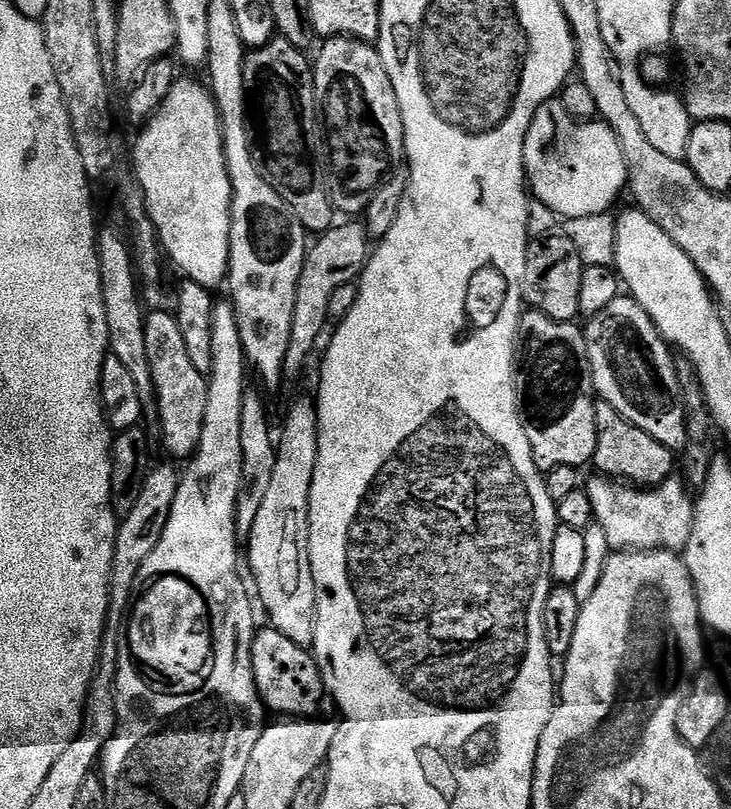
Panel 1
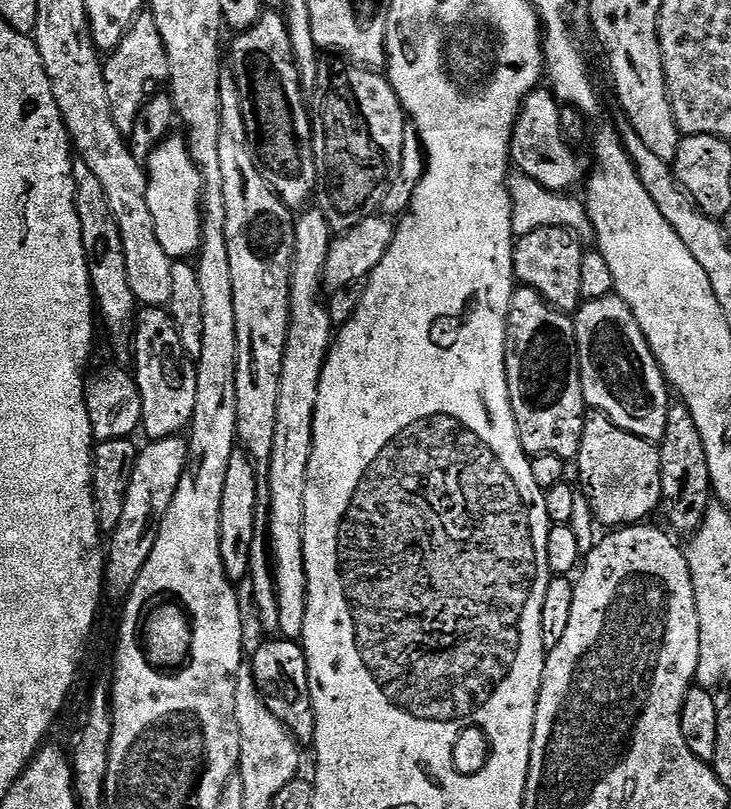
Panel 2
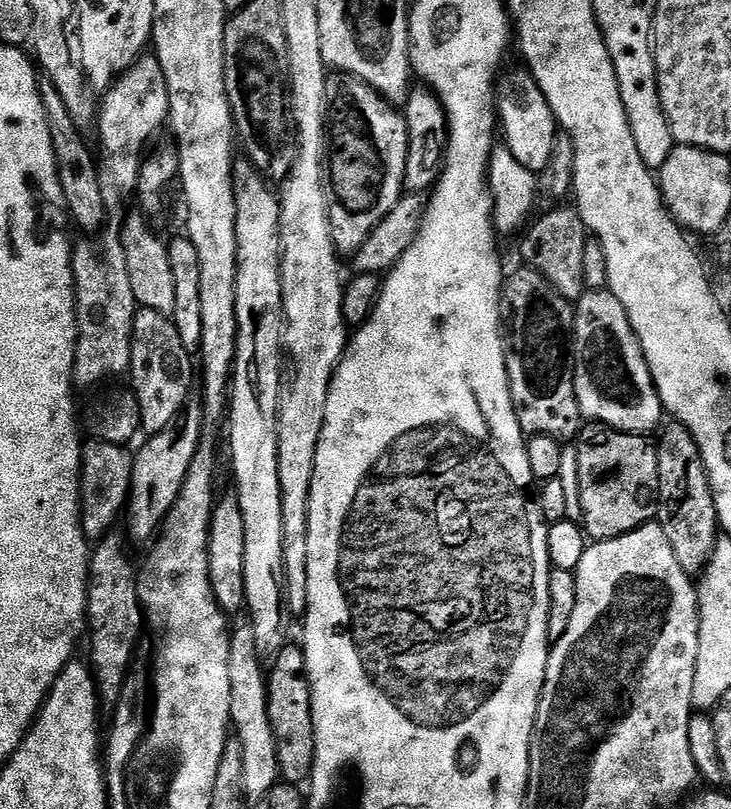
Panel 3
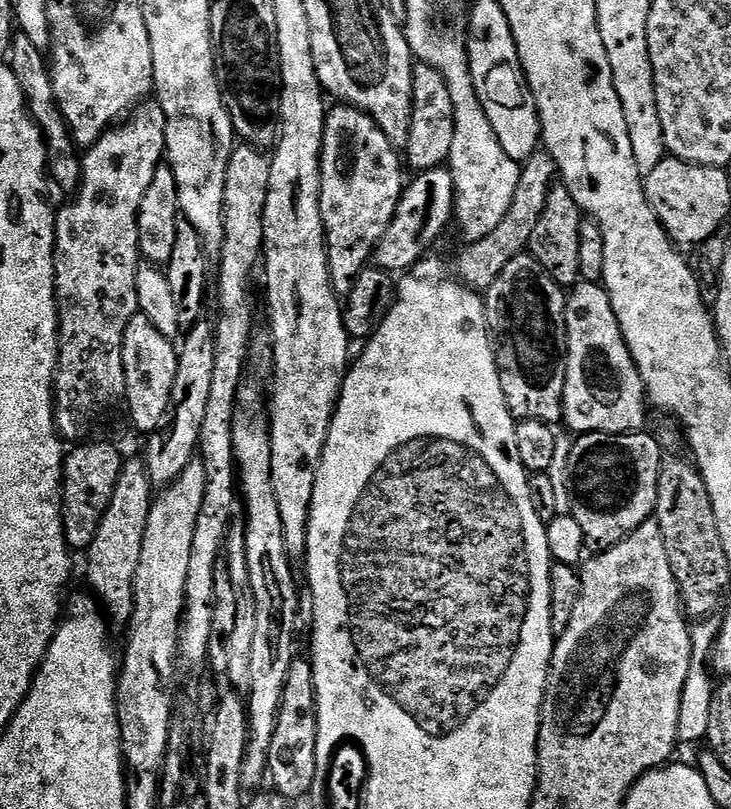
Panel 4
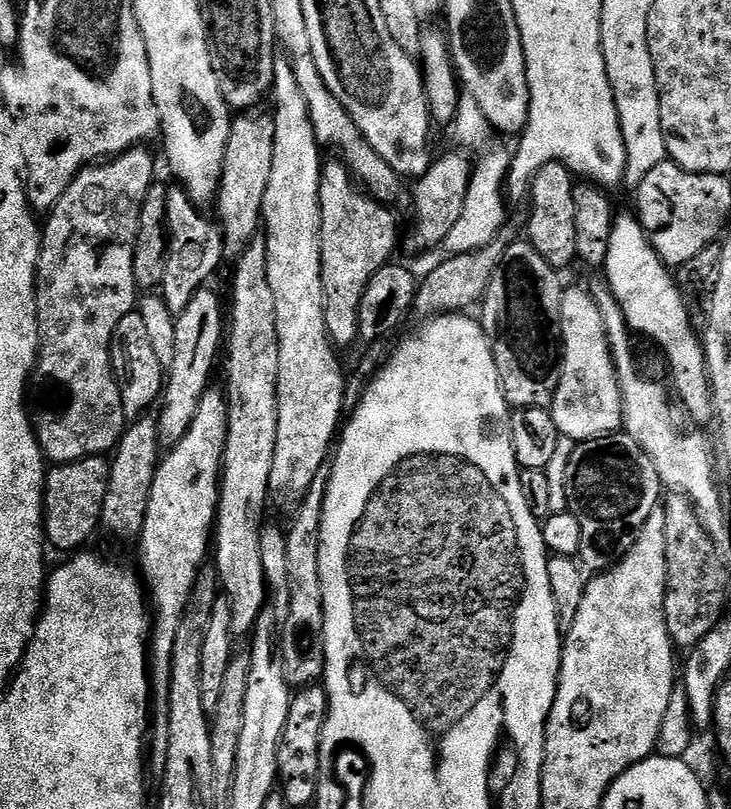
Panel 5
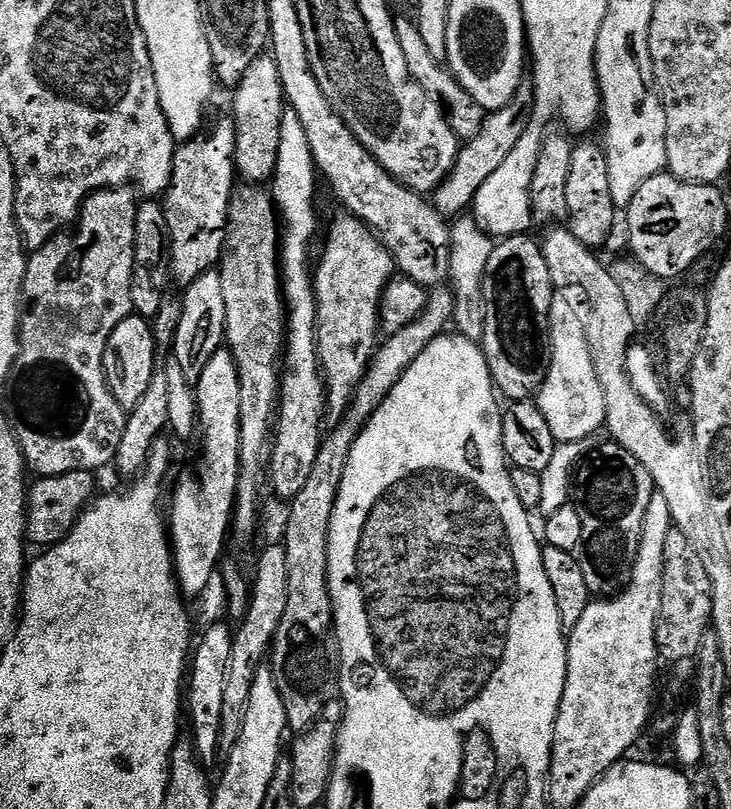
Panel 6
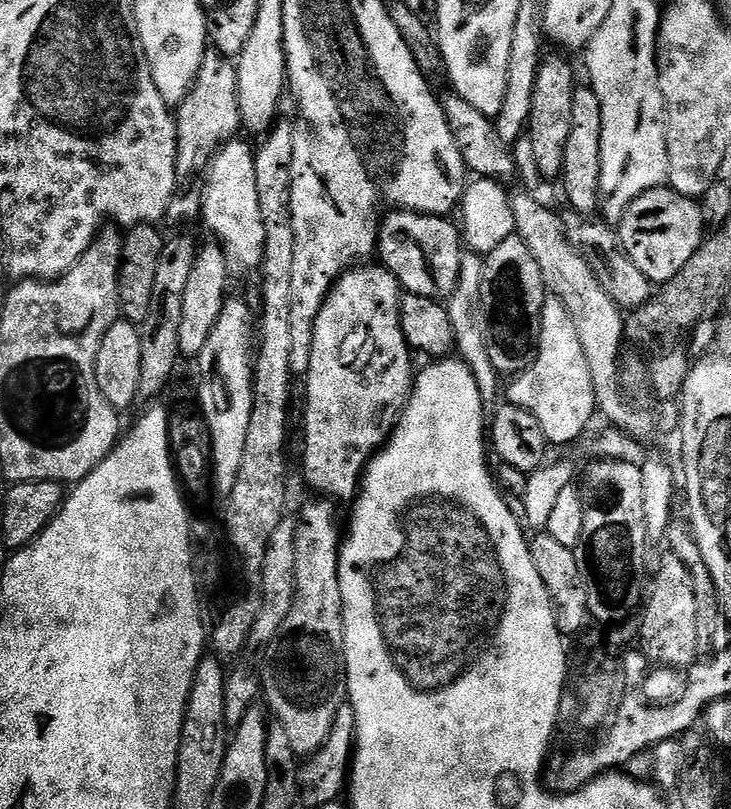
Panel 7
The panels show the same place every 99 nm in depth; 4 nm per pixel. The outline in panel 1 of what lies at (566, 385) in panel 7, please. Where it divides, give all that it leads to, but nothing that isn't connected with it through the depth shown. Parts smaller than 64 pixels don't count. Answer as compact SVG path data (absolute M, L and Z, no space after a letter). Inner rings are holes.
M621 294L606 310L587 321L584 341L595 395L603 403L614 406L631 424L662 442L662 446L683 449L689 438L684 401L680 399L678 378L674 374L676 362L640 303L631 295Z

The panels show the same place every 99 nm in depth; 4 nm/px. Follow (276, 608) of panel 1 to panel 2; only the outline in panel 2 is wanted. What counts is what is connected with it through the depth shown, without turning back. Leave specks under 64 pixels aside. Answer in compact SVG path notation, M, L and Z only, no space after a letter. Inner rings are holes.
M308 210L303 213L304 217L296 220L296 253L292 259L292 277L290 278L290 322L288 323L288 337L286 338L286 350L282 358L282 378L278 386L278 422L274 430L274 450L272 458L267 465L268 468L268 492L266 488L266 496L268 494L270 507L268 509L268 526L266 529L267 539L270 541L270 560L274 565L274 579L276 581L276 601L278 602L278 622L280 623L278 632L281 637L299 641L304 635L304 623L306 622L306 602L308 601L308 583L306 582L306 566L304 565L304 515L306 514L306 482L308 481L308 467L310 466L310 458L312 457L312 439L314 438L314 410L318 402L318 382L322 378L322 370L324 363L328 361L328 349L332 346L334 339L334 325L330 314L328 313L325 301L320 300L320 292L322 293L322 285L324 282L324 267L326 266L326 254L328 248L332 245L334 239L333 229L328 226L328 219L324 217L323 211L317 210L312 212Z

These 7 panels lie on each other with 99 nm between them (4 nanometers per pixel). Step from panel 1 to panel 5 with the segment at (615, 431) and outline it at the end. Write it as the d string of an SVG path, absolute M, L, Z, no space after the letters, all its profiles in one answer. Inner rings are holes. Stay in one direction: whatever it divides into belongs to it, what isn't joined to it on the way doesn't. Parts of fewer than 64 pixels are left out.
M626 434L581 440L570 455L565 474L567 511L582 526L578 560L589 573L599 574L620 563L641 528L662 500L660 475L642 446Z

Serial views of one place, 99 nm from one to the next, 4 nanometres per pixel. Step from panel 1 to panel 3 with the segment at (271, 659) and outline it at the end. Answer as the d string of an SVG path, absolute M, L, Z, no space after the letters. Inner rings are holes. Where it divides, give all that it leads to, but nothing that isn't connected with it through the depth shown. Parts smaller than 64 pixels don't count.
M286 646L274 657L271 664L266 672L268 717L276 739L280 780L300 786L311 777L316 757L316 731L312 717L312 685L306 670L304 649L300 646L296 646L296 648Z

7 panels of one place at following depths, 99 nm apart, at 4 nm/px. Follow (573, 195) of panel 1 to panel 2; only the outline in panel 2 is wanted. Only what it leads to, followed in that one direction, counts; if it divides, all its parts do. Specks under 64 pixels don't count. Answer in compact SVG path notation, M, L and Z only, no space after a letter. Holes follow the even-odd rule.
M541 86L524 99L520 107L520 116L516 119L516 129L512 132L511 163L516 164L523 175L534 178L552 192L567 193L576 183L586 176L586 164L579 160L572 151L573 145L563 136L560 125L561 105L547 87Z

